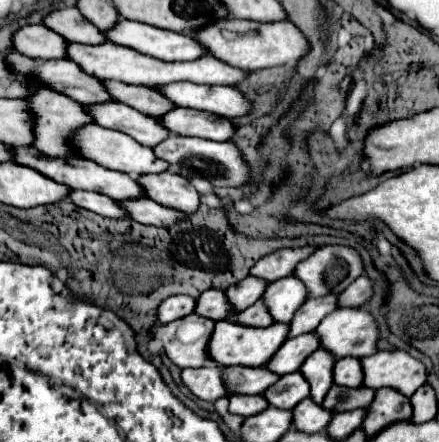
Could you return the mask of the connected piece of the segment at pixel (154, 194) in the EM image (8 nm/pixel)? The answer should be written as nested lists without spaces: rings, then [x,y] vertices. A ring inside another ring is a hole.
[[[160,172],[160,174],[144,174],[138,176],[140,186],[148,190],[148,198],[154,202],[166,202],[164,206],[180,210],[180,212],[196,212],[200,204],[200,194],[196,188],[182,176]]]

